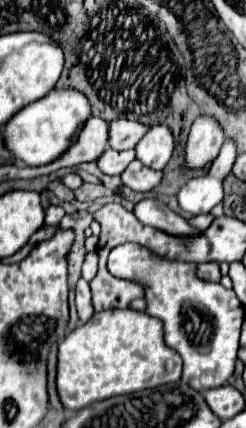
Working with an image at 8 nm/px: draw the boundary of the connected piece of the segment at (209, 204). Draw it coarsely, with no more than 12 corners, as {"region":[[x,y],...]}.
{"region":[[212,169],[188,179],[178,193],[190,215],[208,213],[222,201],[228,171]]}

